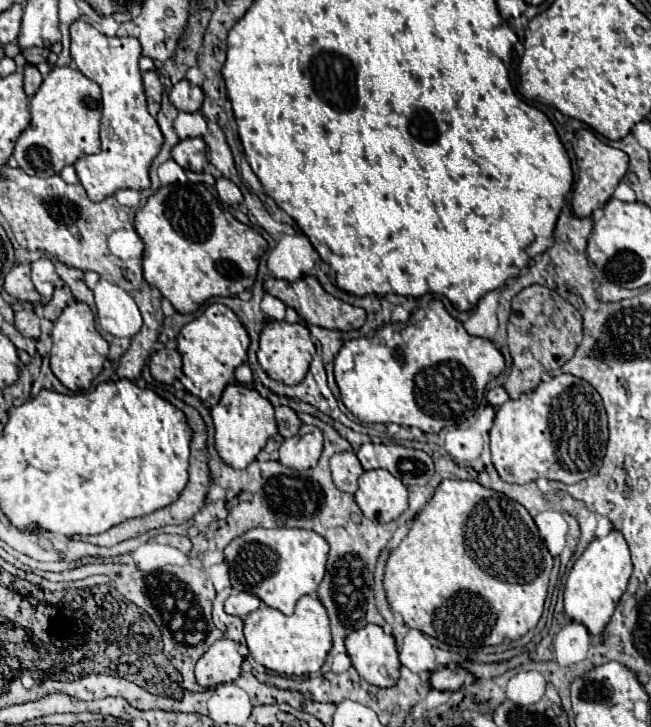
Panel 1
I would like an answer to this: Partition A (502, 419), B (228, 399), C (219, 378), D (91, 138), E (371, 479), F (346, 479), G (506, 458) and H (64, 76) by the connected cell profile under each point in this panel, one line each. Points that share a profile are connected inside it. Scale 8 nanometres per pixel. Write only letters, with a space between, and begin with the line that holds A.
A G
B
C
D H
E
F

